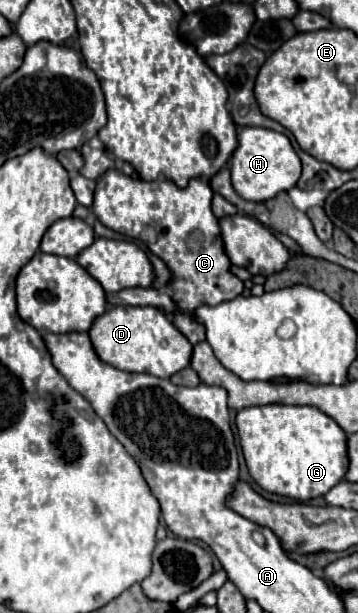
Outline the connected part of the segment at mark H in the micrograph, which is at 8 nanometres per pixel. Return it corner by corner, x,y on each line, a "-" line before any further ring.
245,126
237,136
237,148
231,156
231,184
235,192
253,202
265,202
279,192
291,190
301,174
301,162
289,138
281,132
257,126

